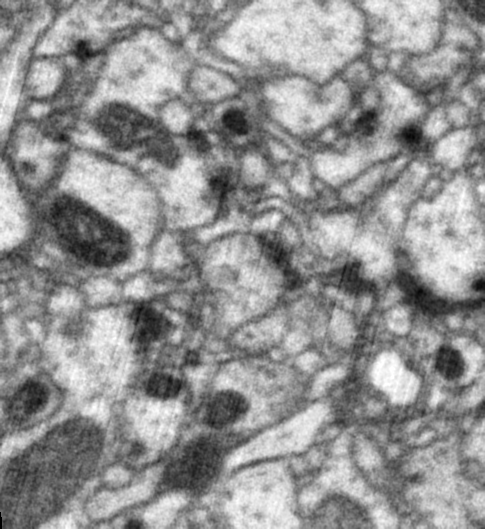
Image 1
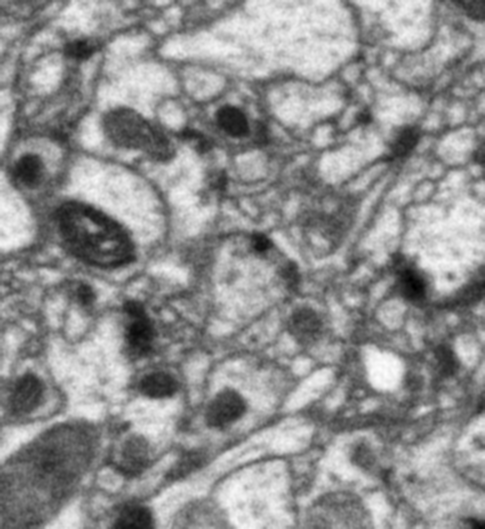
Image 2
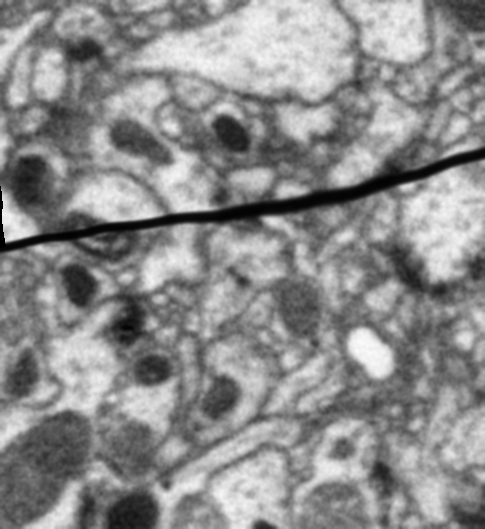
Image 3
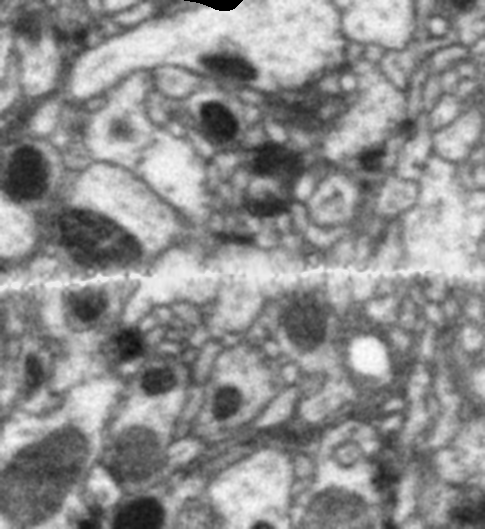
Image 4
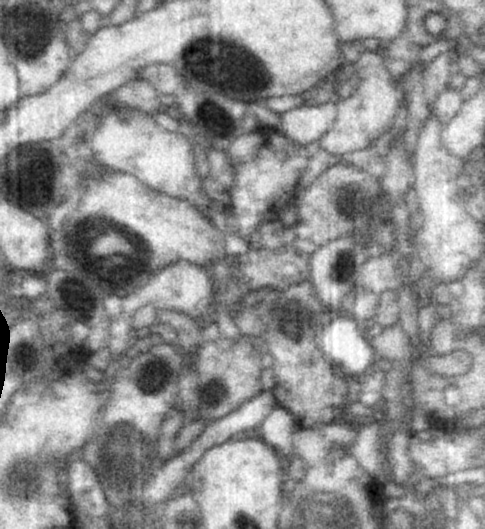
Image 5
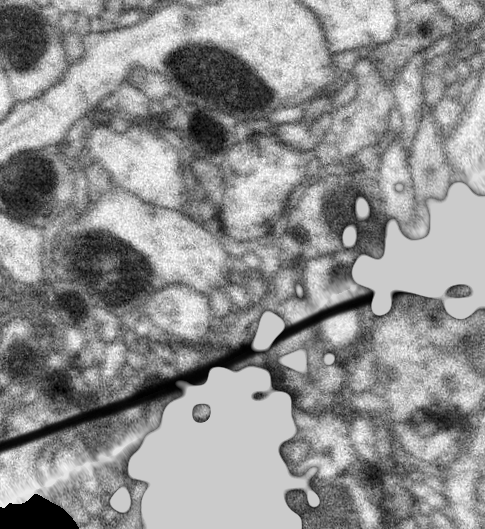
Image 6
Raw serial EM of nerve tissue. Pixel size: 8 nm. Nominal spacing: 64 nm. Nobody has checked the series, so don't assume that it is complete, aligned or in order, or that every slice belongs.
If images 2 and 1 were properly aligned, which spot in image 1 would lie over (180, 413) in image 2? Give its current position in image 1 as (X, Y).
(180, 413)

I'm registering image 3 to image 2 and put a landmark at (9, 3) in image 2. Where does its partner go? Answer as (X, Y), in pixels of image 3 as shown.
(10, 7)

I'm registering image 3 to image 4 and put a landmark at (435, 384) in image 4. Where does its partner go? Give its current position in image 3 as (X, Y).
(428, 375)

